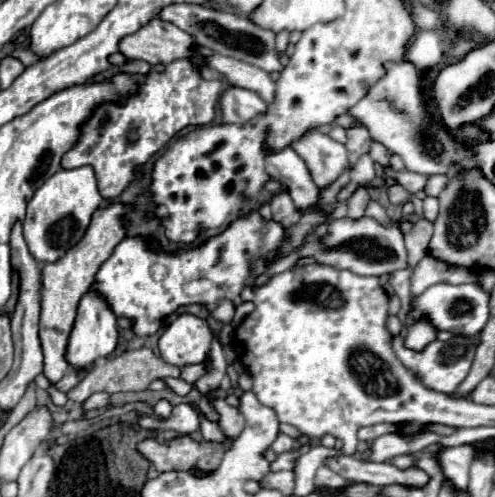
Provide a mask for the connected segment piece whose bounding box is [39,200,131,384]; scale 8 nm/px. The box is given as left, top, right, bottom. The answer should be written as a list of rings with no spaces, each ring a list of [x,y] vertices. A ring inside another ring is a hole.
[[[103,200],[97,208],[95,216],[91,218],[91,224],[87,228],[87,234],[75,248],[67,250],[55,264],[43,266],[43,290],[41,290],[41,324],[39,324],[39,340],[43,348],[43,376],[55,384],[63,378],[63,374],[71,368],[67,362],[67,342],[69,334],[73,330],[73,322],[77,316],[77,306],[81,296],[91,288],[95,282],[95,274],[99,266],[111,256],[113,248],[127,236],[129,220],[127,214],[131,212],[131,206],[123,202],[107,202]]]

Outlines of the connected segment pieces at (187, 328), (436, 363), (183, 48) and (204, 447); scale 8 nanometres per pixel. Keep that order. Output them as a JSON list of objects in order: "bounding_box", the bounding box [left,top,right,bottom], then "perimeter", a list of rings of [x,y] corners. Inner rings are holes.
[{"bounding_box":[159,314,213,368],"perimeter":[[[181,314],[163,330],[163,336],[159,338],[159,352],[169,364],[185,368],[189,364],[205,362],[211,340],[213,332],[205,320],[193,314]]]},{"bounding_box":[393,336,475,394],"perimeter":[[[395,336],[393,338],[393,352],[401,360],[401,364],[405,368],[409,368],[421,380],[423,386],[427,386],[427,388],[431,388],[435,392],[451,394],[465,380],[465,376],[467,376],[467,372],[471,368],[471,360],[475,356],[475,342],[471,338],[465,338],[465,336],[453,336],[447,342],[435,340],[435,342],[427,344],[423,350],[415,352],[415,350],[405,346],[405,340],[401,336]]]},{"bounding_box":[119,20,199,66],"perimeter":[[[151,20],[147,28],[125,36],[119,42],[119,52],[127,56],[127,60],[145,60],[151,66],[169,64],[181,58],[197,56],[199,44],[195,36],[183,32],[179,26],[165,20]]]},{"bounding_box":[137,436,225,472],"perimeter":[[[181,436],[181,438],[173,438],[173,440],[157,440],[157,438],[147,438],[143,442],[137,444],[139,452],[151,462],[151,466],[157,472],[169,472],[169,470],[185,470],[185,472],[215,472],[225,456],[225,448],[223,442],[197,442],[191,436]]]}]

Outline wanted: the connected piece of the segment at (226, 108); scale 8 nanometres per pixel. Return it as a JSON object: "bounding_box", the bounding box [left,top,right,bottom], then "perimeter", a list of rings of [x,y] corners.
{"bounding_box":[221,86,267,124],"perimeter":[[[231,86],[221,96],[221,110],[225,124],[247,124],[253,118],[267,112],[267,104],[259,98],[259,94]]]}

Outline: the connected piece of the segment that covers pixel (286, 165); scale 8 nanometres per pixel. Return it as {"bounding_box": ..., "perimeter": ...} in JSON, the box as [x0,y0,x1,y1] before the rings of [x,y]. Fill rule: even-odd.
{"bounding_box":[265,146,321,214],"perimeter":[[[285,146],[279,152],[271,152],[265,158],[265,170],[267,174],[277,180],[283,188],[287,188],[295,208],[301,214],[307,214],[309,208],[319,208],[321,200],[321,188],[313,182],[311,172],[303,158],[291,148]]]}

